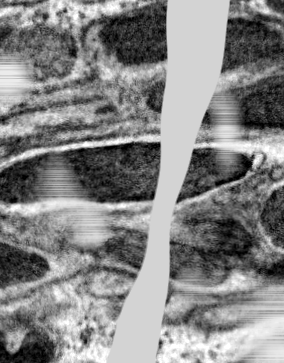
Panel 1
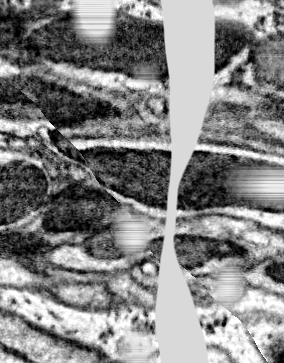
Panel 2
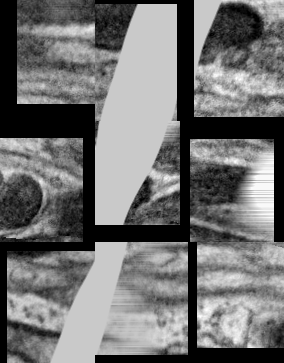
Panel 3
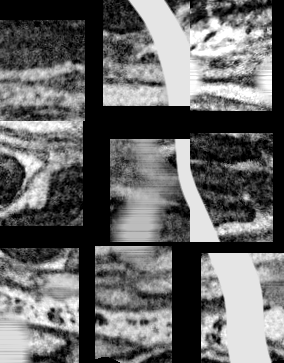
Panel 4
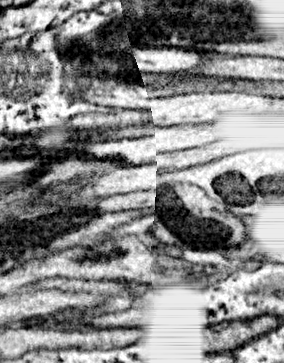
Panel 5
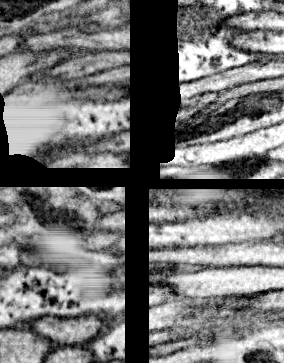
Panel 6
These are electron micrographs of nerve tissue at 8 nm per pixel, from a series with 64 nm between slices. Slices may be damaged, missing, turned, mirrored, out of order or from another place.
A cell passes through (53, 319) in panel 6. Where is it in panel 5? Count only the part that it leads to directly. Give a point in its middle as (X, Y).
(223, 337)

